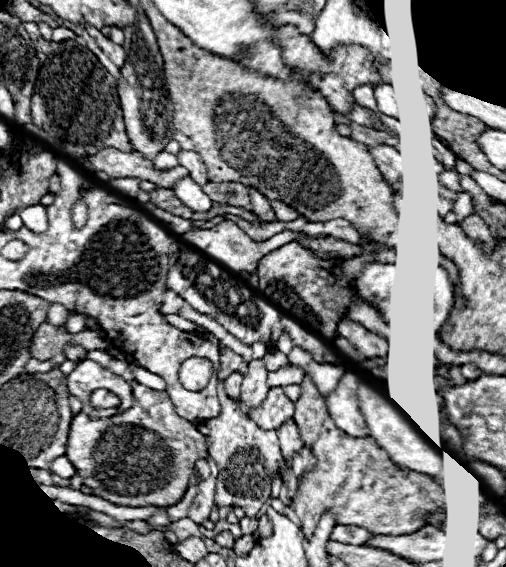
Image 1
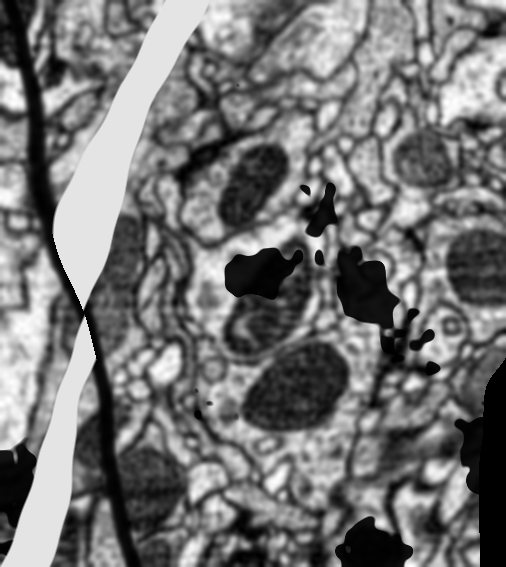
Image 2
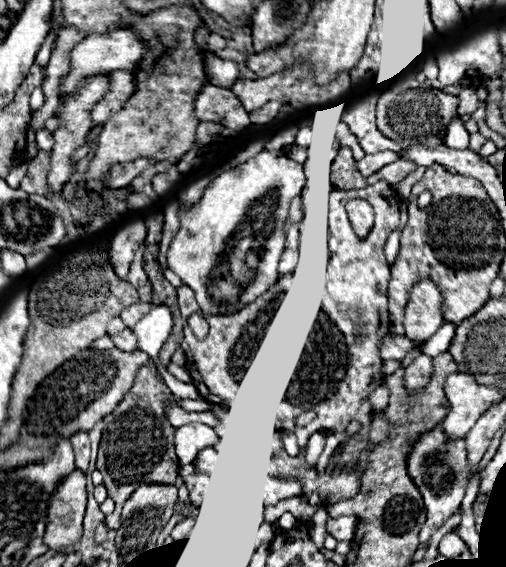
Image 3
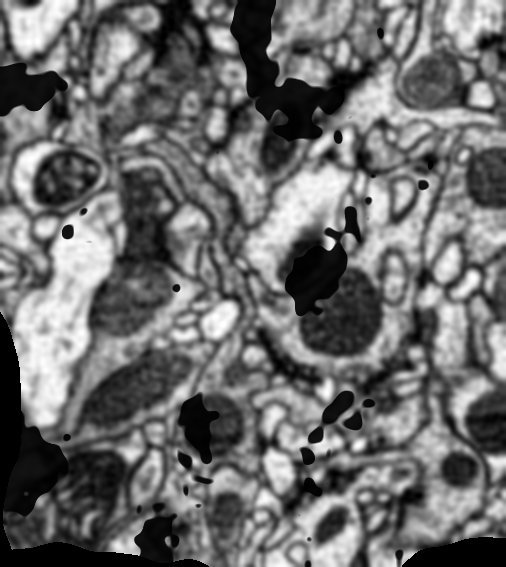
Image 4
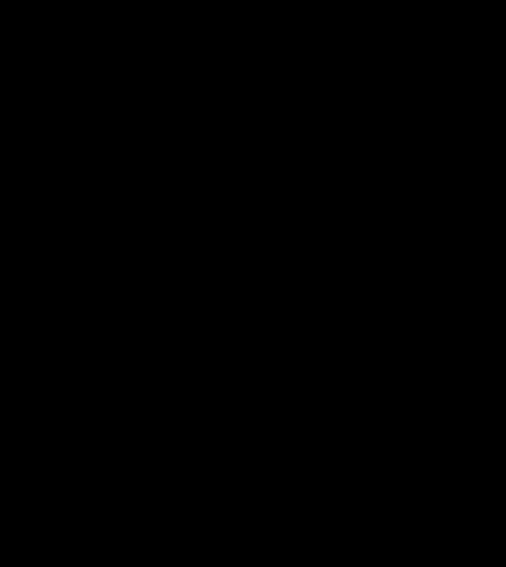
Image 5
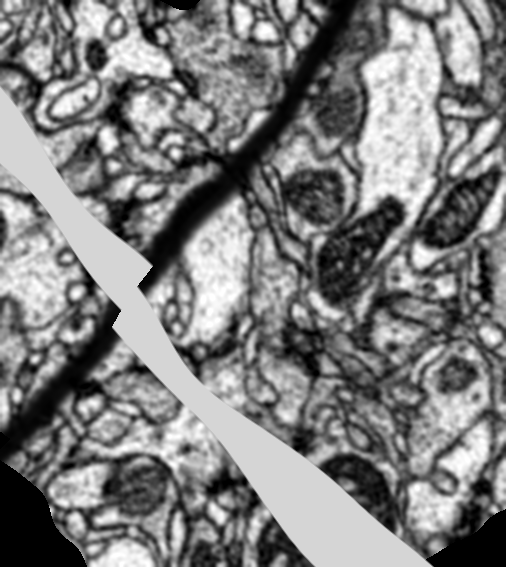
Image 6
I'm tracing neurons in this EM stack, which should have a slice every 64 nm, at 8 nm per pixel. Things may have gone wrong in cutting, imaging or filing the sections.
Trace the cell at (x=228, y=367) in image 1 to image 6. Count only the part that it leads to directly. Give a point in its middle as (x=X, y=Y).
(x=156, y=394)

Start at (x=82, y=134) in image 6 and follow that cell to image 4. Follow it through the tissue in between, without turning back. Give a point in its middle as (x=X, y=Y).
(x=455, y=482)

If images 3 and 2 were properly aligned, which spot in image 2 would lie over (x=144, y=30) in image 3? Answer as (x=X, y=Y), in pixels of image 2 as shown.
(x=113, y=59)

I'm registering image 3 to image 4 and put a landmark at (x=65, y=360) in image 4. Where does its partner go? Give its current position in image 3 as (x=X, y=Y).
(x=4, y=345)

